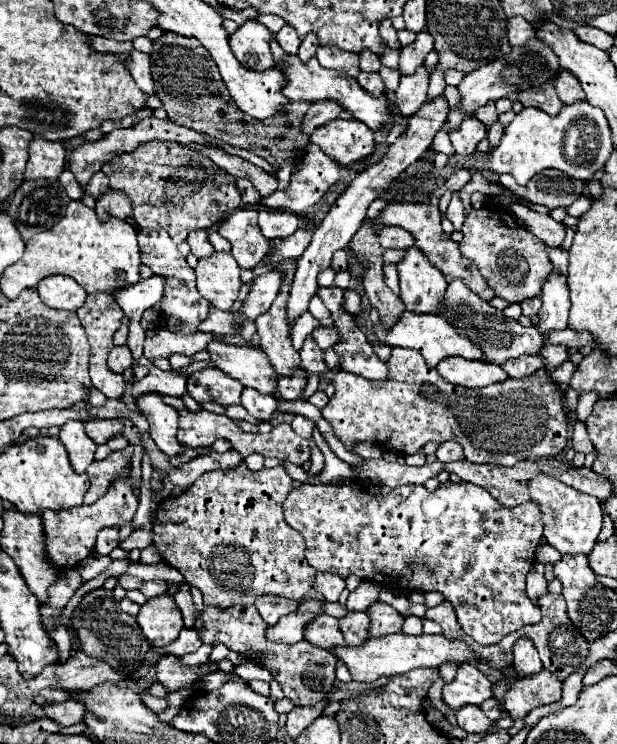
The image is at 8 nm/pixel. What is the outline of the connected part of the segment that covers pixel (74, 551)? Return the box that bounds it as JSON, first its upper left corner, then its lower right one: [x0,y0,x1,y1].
[42,478,138,570]

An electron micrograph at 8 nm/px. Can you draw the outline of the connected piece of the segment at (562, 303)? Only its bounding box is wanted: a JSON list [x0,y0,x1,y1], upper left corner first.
[538,272,570,336]

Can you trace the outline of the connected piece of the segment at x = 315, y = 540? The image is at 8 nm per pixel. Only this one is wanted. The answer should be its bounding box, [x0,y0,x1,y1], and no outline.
[284,480,542,644]

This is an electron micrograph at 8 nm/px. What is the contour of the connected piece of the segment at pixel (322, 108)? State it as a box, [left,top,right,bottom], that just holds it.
[302,100,342,136]

